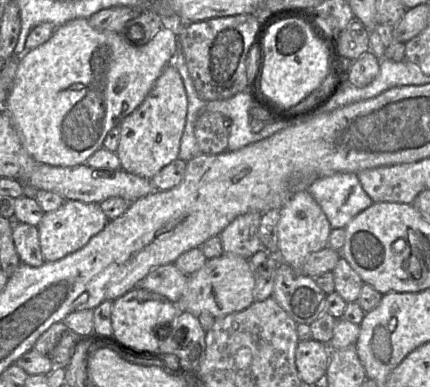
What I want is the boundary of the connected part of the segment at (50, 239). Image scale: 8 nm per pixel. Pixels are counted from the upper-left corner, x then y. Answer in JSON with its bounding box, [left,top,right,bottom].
[37,200,108,262]

